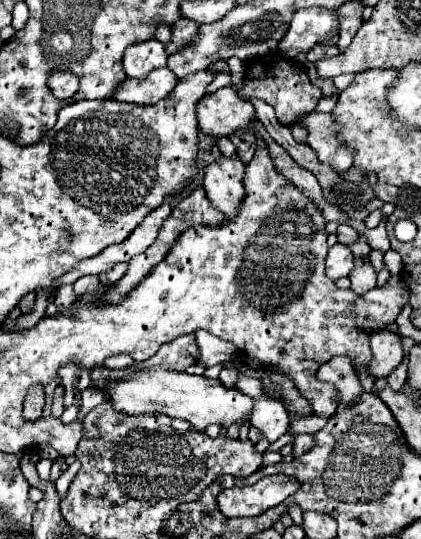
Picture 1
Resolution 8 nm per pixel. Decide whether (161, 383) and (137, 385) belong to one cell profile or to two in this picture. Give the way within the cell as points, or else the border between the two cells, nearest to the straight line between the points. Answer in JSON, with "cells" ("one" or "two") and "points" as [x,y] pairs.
{"cells":"one","points":[[149,387]]}

